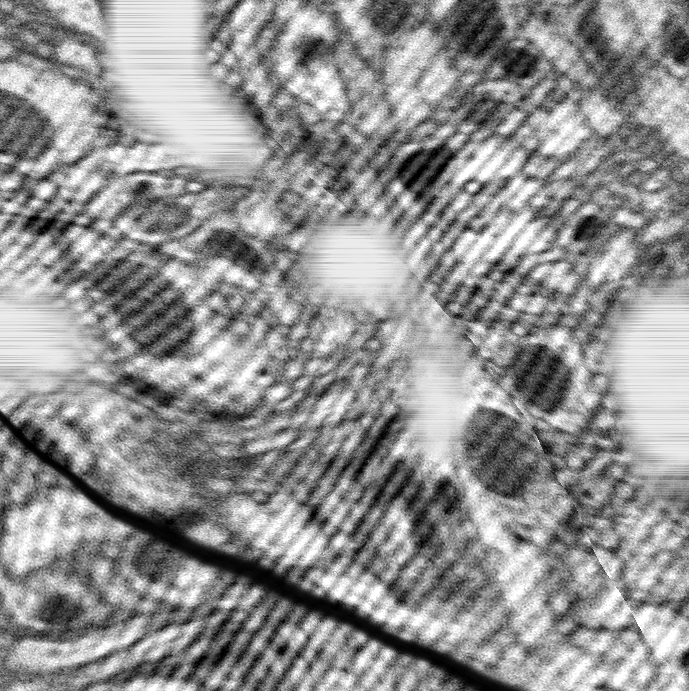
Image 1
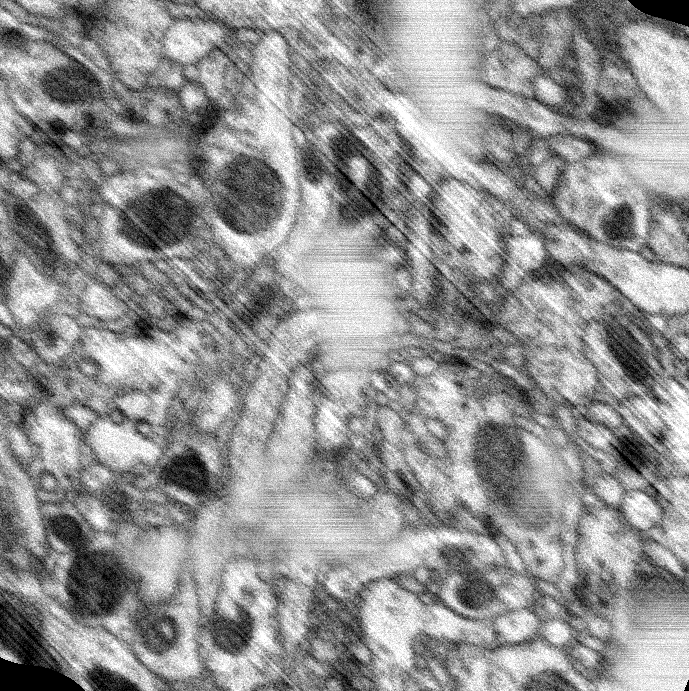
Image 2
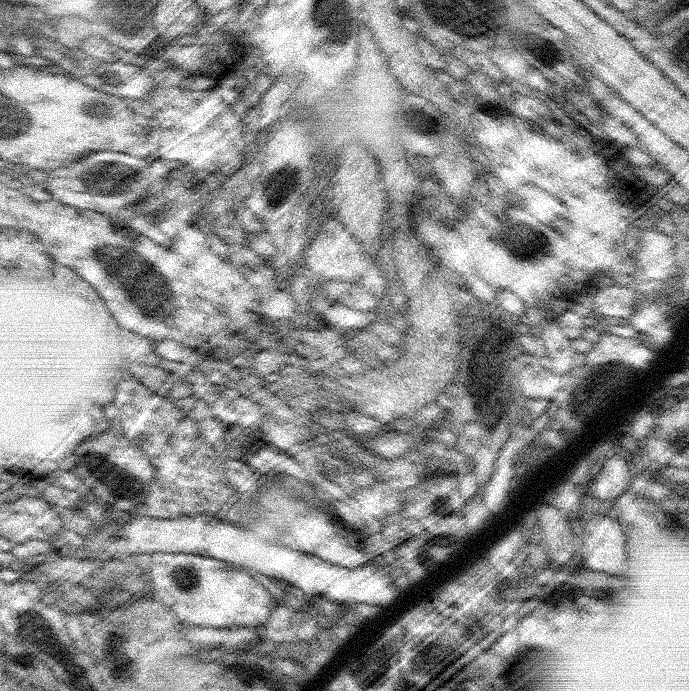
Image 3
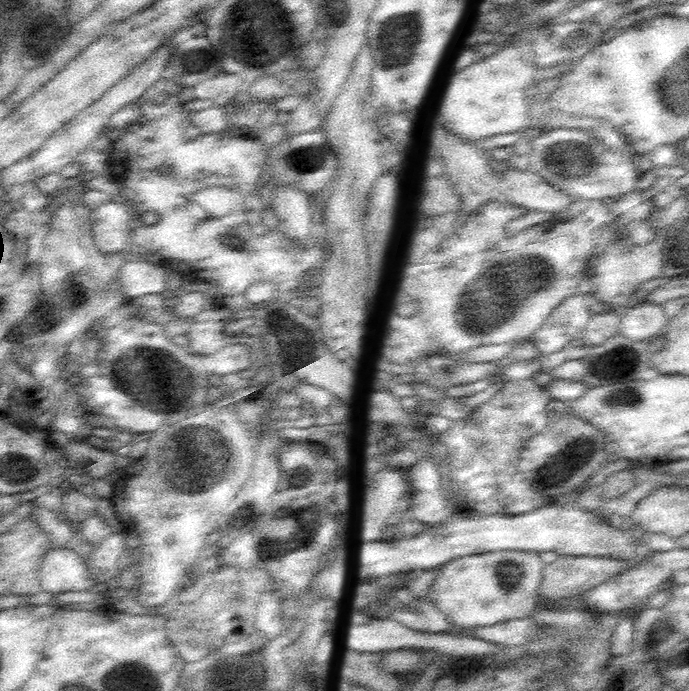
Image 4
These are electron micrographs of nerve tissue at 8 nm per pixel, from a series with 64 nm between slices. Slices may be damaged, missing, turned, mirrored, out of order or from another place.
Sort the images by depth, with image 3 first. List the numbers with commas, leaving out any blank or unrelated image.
3, 4, 2, 1

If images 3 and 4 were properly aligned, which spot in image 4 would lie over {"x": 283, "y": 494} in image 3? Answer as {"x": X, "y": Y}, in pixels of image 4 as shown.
{"x": 381, "y": 486}

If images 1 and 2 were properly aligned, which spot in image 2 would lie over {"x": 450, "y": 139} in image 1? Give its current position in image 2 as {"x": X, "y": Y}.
{"x": 151, "y": 488}

